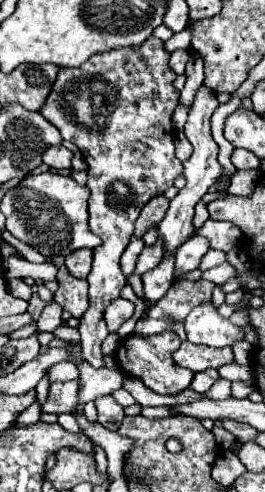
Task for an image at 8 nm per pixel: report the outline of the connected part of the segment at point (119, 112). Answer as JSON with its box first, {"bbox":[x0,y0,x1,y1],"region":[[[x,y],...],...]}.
{"bbox":[38,36,182,368],"region":[[[150,36],[138,50],[110,50],[110,52],[102,52],[102,54],[92,56],[92,58],[90,58],[88,62],[84,62],[82,66],[76,66],[76,68],[60,68],[58,78],[56,78],[56,82],[54,82],[54,86],[52,86],[52,92],[48,94],[44,106],[38,110],[50,124],[54,124],[54,126],[60,130],[60,136],[62,136],[64,140],[68,140],[68,142],[72,142],[72,144],[78,146],[78,150],[80,150],[82,156],[84,156],[84,162],[86,162],[86,166],[88,166],[88,188],[90,188],[88,212],[90,212],[90,230],[92,230],[96,236],[102,238],[102,246],[94,248],[94,264],[92,264],[92,270],[90,270],[90,274],[88,274],[88,278],[86,278],[88,284],[90,284],[90,306],[88,306],[88,310],[86,310],[86,312],[82,314],[82,318],[80,318],[78,332],[80,332],[80,346],[82,346],[84,360],[86,360],[92,368],[104,368],[104,366],[106,366],[104,354],[102,354],[102,350],[100,350],[104,338],[110,334],[110,332],[108,332],[108,326],[106,326],[106,322],[104,322],[104,310],[106,310],[106,306],[108,306],[114,298],[120,296],[120,290],[122,290],[124,284],[126,284],[126,278],[124,278],[124,274],[122,274],[122,270],[120,270],[120,256],[122,256],[124,248],[128,246],[130,236],[134,234],[134,222],[136,222],[142,206],[144,206],[150,198],[154,198],[154,196],[158,196],[158,194],[164,194],[164,190],[174,184],[174,178],[178,178],[178,176],[182,174],[182,162],[174,156],[174,126],[172,126],[172,112],[174,112],[176,106],[178,106],[178,100],[180,100],[178,96],[180,96],[180,94],[178,94],[178,90],[172,86],[172,82],[176,80],[176,74],[170,70],[168,58],[170,58],[170,54],[164,50],[164,42],[158,40],[158,38],[154,38],[154,36]]]}

